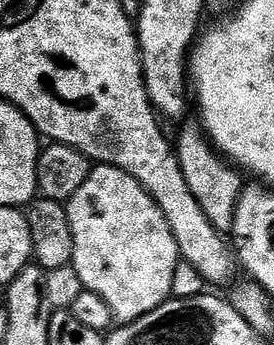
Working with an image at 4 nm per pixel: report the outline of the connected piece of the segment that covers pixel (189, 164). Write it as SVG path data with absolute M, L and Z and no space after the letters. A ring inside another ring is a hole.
M199 125L184 126L180 135L174 138L176 159L182 168L182 176L186 176L186 185L194 192L194 200L198 200L202 212L206 212L206 220L214 224L219 234L231 235L234 224L234 212L238 208L242 189L241 171L233 163L223 157L219 150L208 140L207 134Z

